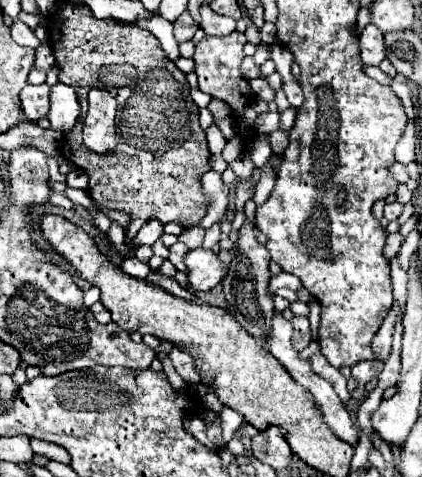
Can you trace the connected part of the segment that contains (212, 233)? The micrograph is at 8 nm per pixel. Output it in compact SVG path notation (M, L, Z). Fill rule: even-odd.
M220 222L206 230L206 236L204 236L202 246L204 246L204 248L212 248L214 244L218 244L218 240L220 240Z

